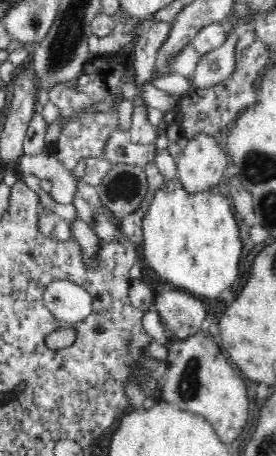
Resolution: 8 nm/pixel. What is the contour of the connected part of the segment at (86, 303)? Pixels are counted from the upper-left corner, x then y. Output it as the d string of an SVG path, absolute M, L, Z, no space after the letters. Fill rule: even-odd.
M54 280L43 288L43 304L57 319L74 324L92 312L93 298L72 280Z

